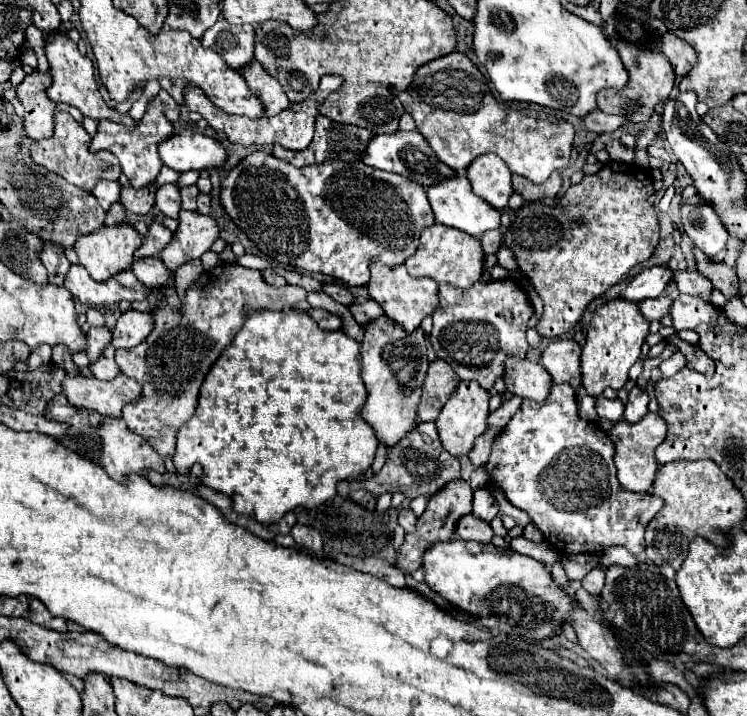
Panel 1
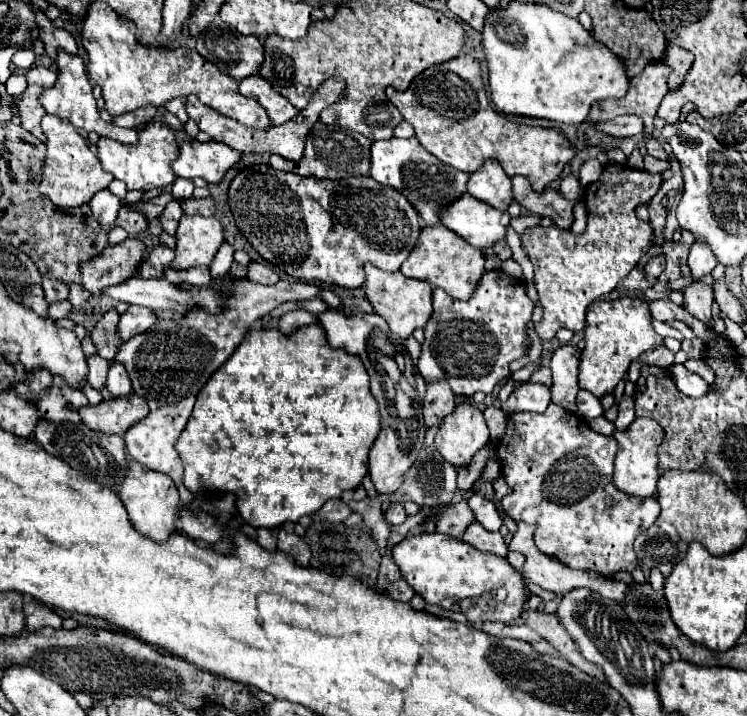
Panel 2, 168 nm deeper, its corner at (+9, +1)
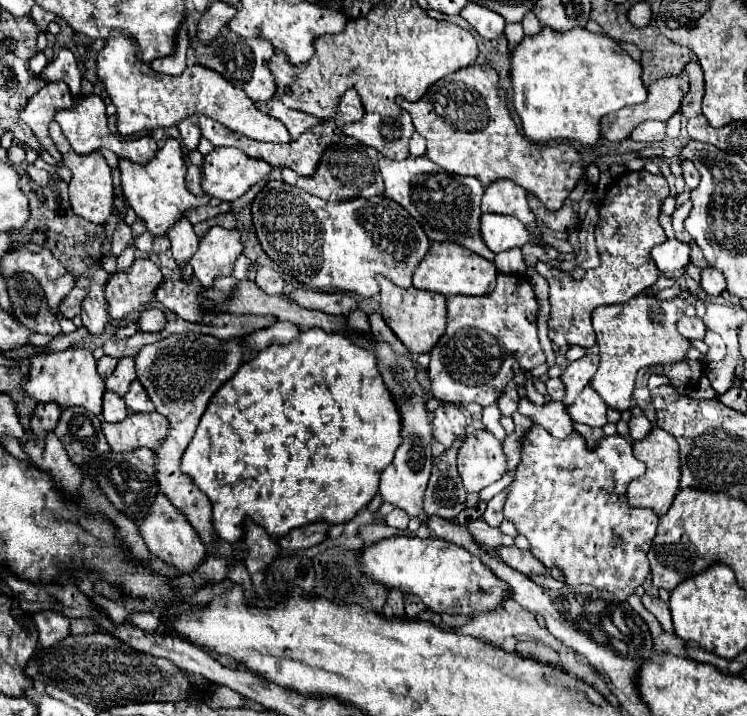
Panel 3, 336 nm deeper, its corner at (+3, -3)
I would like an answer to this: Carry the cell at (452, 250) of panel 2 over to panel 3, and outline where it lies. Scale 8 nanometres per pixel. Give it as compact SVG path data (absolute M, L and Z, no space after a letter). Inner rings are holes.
M432 242L426 258L418 264L414 272L414 286L420 290L440 292L444 296L462 294L462 296L484 296L490 294L496 286L496 266L494 262L458 246L454 242Z

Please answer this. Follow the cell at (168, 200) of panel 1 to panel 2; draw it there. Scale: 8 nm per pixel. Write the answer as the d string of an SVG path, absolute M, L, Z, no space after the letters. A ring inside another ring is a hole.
M170 202L170 204L164 208L164 214L160 216L162 228L164 228L170 236L174 236L174 234L176 234L176 228L178 228L178 222L180 222L182 216L184 216L184 212L182 212L180 204L178 204L178 202Z

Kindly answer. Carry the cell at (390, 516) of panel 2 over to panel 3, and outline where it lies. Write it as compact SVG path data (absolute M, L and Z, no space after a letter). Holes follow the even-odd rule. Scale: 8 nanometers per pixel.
M394 508L388 516L386 516L386 524L392 526L392 528L398 528L398 530L404 530L408 528L408 514L400 508Z

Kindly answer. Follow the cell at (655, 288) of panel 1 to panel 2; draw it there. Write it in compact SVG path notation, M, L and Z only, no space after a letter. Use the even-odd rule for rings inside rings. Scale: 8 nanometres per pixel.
M658 254L658 256L652 256L652 258L648 260L644 272L646 272L648 276L652 276L652 278L658 278L658 276L664 272L664 268L666 268L666 260L664 260L662 254Z

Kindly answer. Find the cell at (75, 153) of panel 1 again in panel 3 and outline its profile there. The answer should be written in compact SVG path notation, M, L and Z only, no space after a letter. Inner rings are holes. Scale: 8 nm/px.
M50 122L50 136L62 154L64 166L72 172L72 180L70 180L70 206L72 206L72 210L78 216L82 216L94 224L104 224L112 216L112 202L114 202L110 166L106 164L104 156L100 152L74 154L74 150L70 150L70 144L66 142L66 136L62 134L62 128L56 122Z

